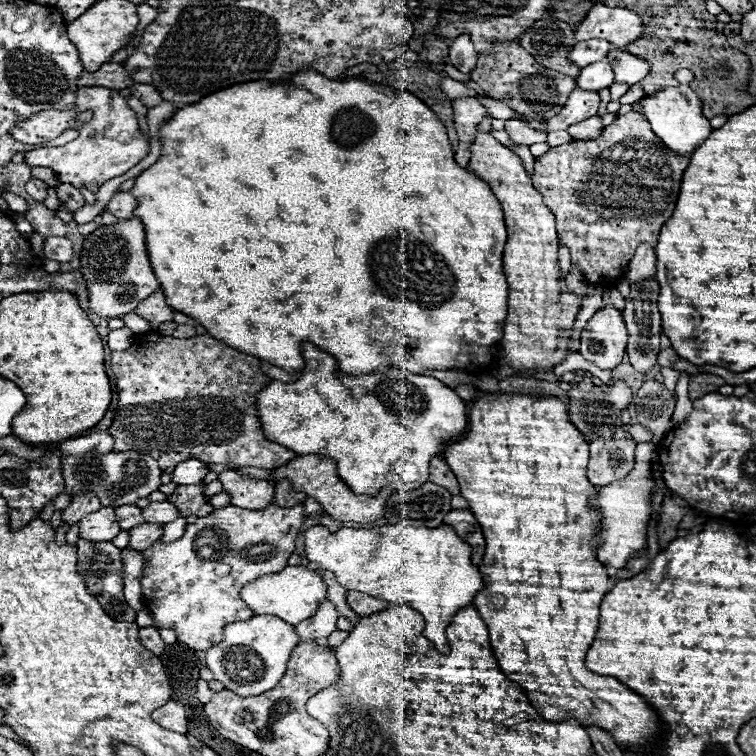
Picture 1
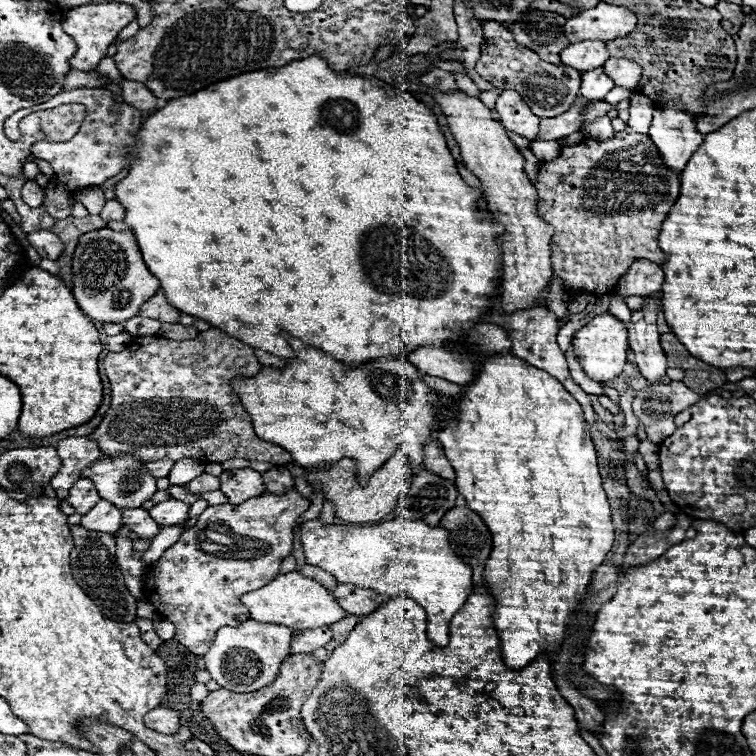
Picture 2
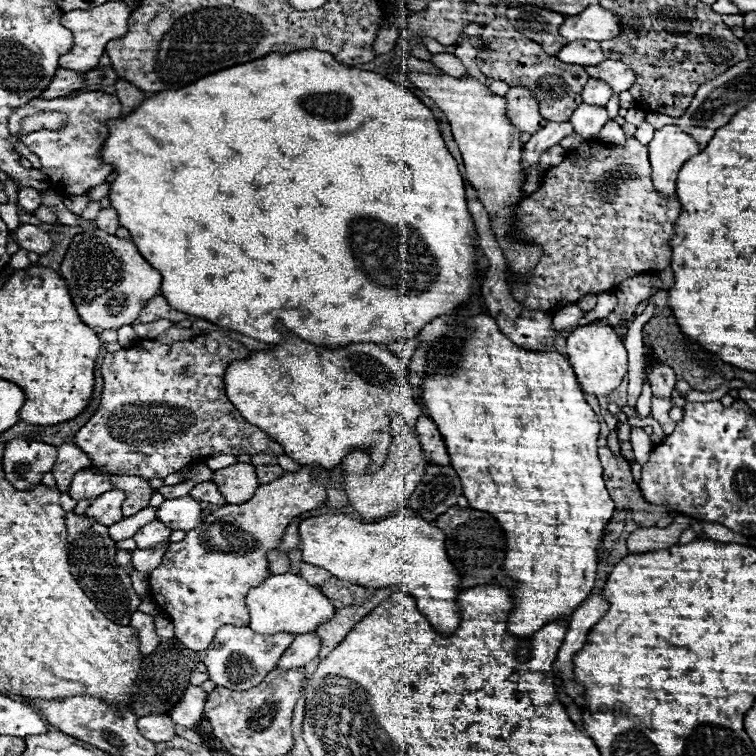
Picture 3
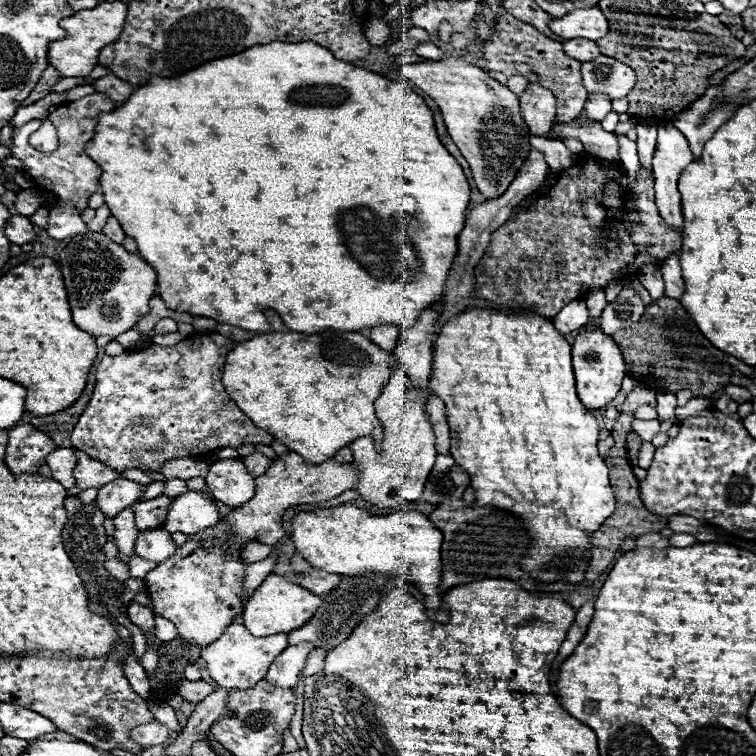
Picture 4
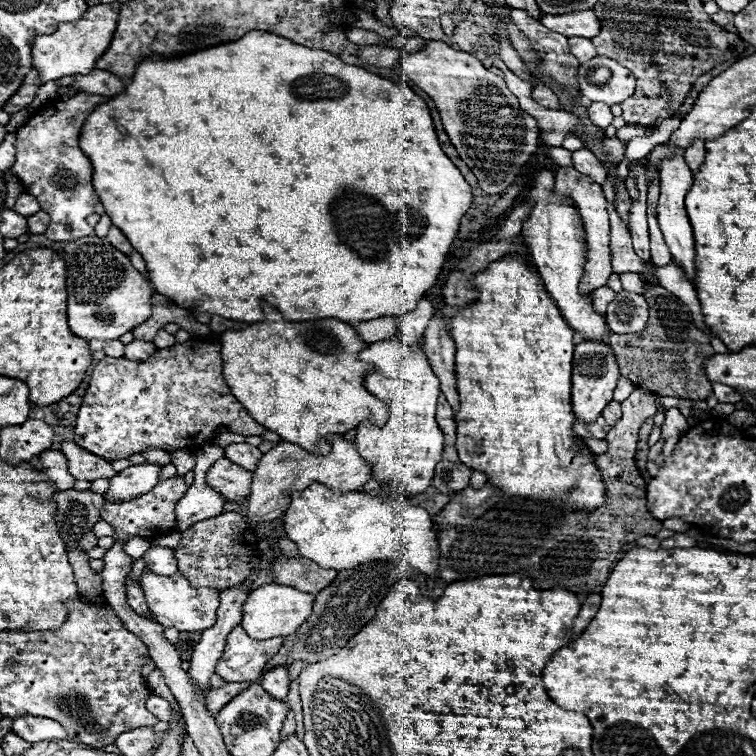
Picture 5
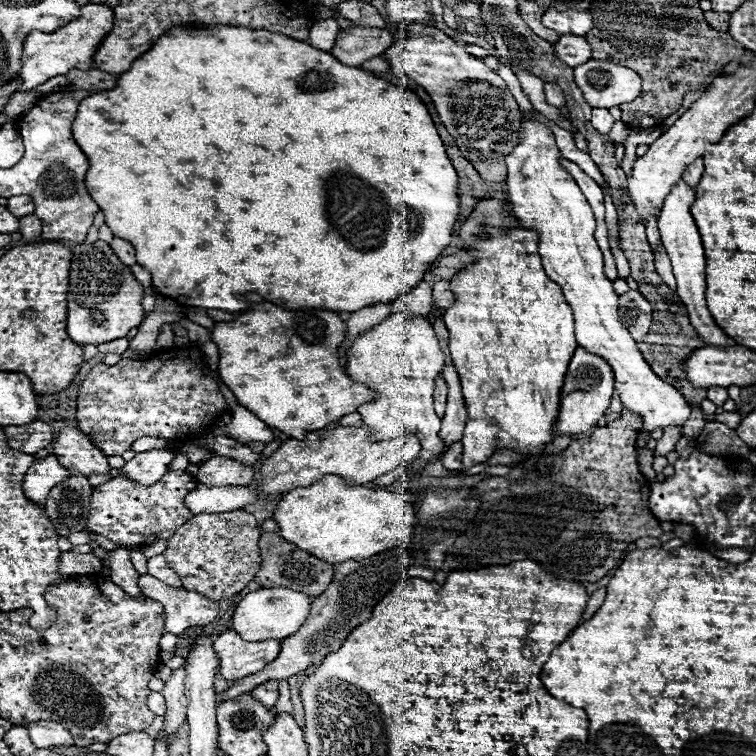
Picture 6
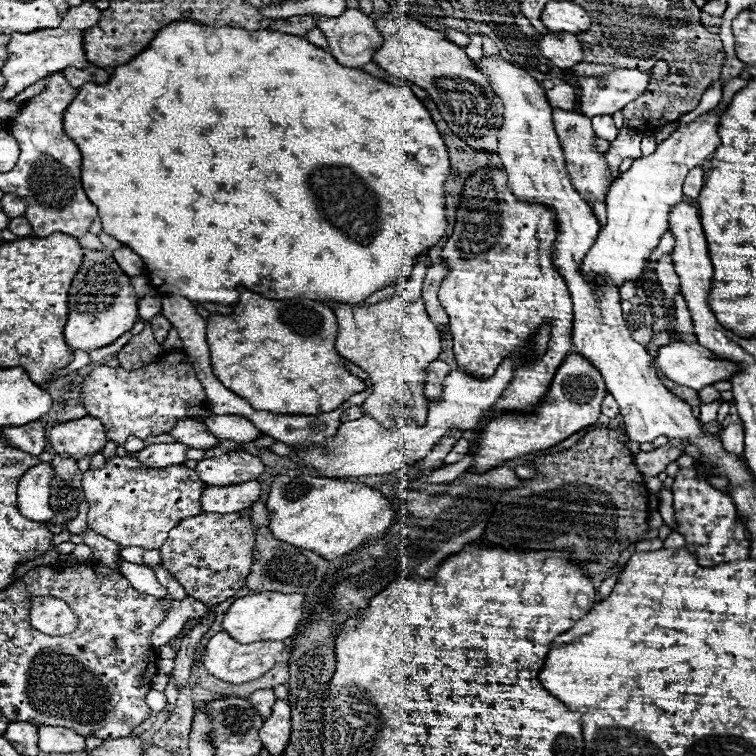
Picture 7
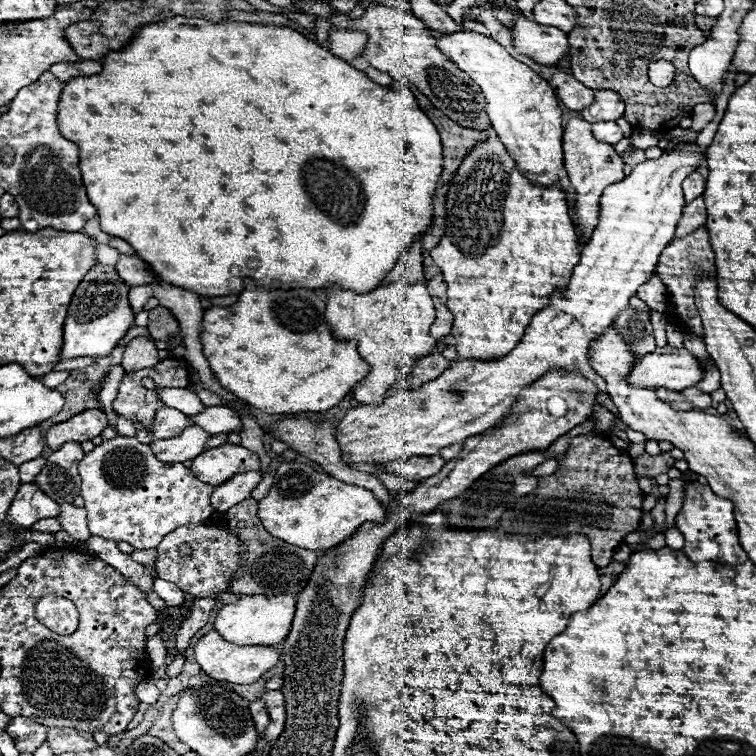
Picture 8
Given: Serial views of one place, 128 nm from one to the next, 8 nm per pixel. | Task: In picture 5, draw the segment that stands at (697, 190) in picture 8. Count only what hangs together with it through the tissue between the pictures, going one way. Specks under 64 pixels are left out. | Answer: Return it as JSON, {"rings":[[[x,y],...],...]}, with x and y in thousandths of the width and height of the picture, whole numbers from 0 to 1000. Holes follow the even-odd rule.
{"rings":[[[918,185],[918,190],[913,190],[913,196],[907,196],[907,217],[913,220],[915,228],[923,228],[923,222],[931,214],[931,185]]]}

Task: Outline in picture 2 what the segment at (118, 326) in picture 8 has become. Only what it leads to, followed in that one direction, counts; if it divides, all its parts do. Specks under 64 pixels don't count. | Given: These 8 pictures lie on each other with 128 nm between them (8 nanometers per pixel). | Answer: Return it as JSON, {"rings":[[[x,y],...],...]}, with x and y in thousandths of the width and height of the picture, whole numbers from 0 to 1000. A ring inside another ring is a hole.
{"rings":[[[146,302],[122,304],[106,312],[106,320],[95,341],[98,365],[98,394],[108,413],[130,426],[167,426],[183,415],[185,405],[198,397],[212,381],[185,336],[180,312],[175,304],[151,307]]]}

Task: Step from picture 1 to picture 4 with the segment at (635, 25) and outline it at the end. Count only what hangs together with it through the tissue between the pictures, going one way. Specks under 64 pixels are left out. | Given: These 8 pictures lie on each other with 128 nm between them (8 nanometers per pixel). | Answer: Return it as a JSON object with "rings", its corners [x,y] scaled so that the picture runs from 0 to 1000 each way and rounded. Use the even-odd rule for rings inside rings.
{"rings":[[[786,8],[767,16],[754,16],[738,26],[730,26],[728,40],[746,53],[759,53],[759,50],[791,53],[807,42],[807,32],[796,19],[796,13]]]}

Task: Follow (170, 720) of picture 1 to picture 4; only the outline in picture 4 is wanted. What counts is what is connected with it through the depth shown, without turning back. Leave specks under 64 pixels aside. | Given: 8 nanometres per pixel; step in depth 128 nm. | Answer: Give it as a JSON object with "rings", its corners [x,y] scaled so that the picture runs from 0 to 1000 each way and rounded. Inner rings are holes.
{"rings":[[[196,955],[196,958],[185,958],[172,968],[172,976],[188,987],[206,987],[206,984],[217,984],[222,979],[222,963],[212,955]]]}

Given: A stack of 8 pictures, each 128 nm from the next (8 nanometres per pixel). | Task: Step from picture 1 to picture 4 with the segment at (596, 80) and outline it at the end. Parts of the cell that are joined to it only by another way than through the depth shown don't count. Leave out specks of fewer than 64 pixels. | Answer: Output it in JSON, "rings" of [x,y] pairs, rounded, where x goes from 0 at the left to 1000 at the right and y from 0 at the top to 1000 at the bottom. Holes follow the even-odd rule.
{"rings":[[[778,124],[772,148],[780,151],[786,159],[796,161],[799,153],[802,153],[807,146],[810,146],[810,140],[807,140],[807,130],[804,130],[804,127],[796,127],[796,124]]]}

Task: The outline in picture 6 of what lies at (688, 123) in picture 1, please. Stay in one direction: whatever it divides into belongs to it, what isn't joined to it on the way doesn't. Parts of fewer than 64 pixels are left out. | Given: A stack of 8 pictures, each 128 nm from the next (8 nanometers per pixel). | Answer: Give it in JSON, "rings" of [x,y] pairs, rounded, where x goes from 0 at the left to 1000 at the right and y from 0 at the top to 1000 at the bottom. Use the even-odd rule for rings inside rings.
{"rings":[[[897,238],[897,243],[892,243],[892,254],[886,254],[886,259],[878,265],[876,280],[870,283],[870,304],[876,312],[876,323],[889,344],[892,352],[892,365],[897,370],[897,392],[902,394],[905,405],[910,407],[910,418],[913,426],[918,429],[918,434],[923,437],[923,442],[929,444],[929,450],[937,458],[971,458],[971,452],[944,429],[937,407],[934,407],[934,397],[931,397],[931,384],[934,384],[934,362],[931,362],[931,352],[934,352],[934,341],[931,341],[931,328],[929,328],[929,317],[923,310],[923,302],[918,296],[918,288],[913,283],[913,270],[918,267],[918,251],[905,241]]]}

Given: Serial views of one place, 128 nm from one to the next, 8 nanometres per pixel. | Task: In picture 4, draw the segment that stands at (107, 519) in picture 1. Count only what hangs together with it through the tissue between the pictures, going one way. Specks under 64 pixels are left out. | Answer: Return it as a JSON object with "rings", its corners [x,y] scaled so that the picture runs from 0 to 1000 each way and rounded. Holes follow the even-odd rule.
{"rings":[[[156,632],[130,648],[127,667],[130,672],[135,672],[135,680],[140,685],[151,685],[156,677],[183,664],[188,659],[188,651],[190,651],[188,640],[180,640],[167,632]]]}

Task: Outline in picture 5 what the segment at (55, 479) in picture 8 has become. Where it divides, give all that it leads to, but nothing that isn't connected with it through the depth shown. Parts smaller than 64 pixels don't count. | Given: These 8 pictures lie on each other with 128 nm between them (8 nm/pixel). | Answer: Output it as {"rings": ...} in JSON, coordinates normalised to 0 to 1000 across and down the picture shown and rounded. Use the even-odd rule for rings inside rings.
{"rings":[[[82,648],[71,653],[77,667],[74,693],[87,722],[101,728],[122,728],[130,722],[130,712],[122,706],[124,693],[130,690],[130,672],[135,672],[138,661],[127,651],[103,651],[103,648]]]}

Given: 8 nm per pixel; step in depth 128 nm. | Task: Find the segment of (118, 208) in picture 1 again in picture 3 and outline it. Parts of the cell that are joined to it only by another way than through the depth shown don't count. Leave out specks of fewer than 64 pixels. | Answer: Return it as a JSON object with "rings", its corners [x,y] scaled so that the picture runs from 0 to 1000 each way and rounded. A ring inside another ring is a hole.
{"rings":[[[148,272],[146,275],[135,275],[130,288],[127,288],[127,296],[130,296],[132,304],[140,304],[140,307],[151,310],[153,302],[156,302],[156,280]]]}

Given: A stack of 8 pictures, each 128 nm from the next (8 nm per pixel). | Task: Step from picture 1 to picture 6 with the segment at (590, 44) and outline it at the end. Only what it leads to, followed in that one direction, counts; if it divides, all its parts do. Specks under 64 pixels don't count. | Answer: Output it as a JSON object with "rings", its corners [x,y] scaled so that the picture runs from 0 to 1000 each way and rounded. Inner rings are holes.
{"rings":[[[743,48],[733,58],[733,63],[735,63],[735,77],[754,90],[762,90],[765,85],[772,85],[783,77],[780,58],[770,48]]]}

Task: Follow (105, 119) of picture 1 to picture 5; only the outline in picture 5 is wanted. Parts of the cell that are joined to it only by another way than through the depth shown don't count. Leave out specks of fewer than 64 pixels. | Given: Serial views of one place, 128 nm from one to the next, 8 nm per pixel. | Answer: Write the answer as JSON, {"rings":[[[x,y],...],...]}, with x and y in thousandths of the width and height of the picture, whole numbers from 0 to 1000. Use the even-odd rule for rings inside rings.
{"rings":[[[108,122],[85,135],[74,132],[21,175],[21,217],[11,230],[21,233],[32,243],[32,254],[48,259],[56,278],[66,283],[69,291],[58,307],[66,317],[95,320],[124,310],[114,286],[124,280],[130,259],[122,249],[122,214],[103,196],[103,180],[119,146],[138,135],[138,127],[119,124],[116,130],[116,124]]]}

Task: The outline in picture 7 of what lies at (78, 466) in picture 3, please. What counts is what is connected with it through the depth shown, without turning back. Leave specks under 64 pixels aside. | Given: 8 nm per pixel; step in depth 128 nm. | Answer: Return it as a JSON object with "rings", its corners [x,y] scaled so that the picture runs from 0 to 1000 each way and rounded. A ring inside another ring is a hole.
{"rings":[[[53,611],[26,632],[24,672],[32,685],[48,690],[61,690],[69,685],[69,672],[63,667],[69,632],[71,632],[71,622],[63,611]]]}

